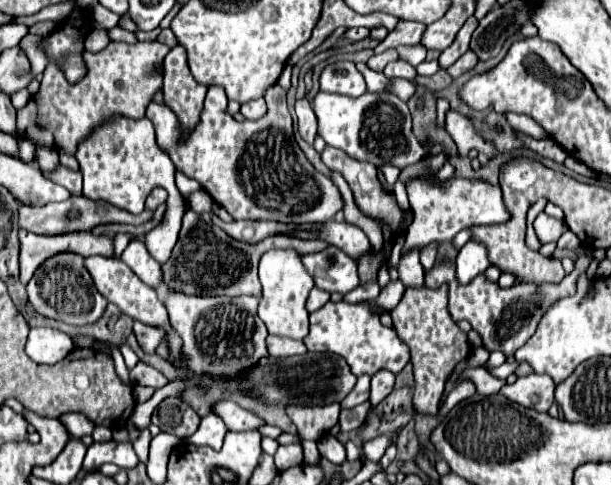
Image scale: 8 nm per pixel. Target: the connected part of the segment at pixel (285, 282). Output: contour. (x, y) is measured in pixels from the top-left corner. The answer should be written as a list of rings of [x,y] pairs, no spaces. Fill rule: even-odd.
[[[293,249],[267,251],[259,261],[259,279],[263,295],[257,313],[259,319],[267,325],[267,331],[271,335],[303,341],[305,335],[309,333],[309,313],[305,309],[305,301],[309,297],[309,291],[313,289],[313,279],[305,271],[305,267],[301,267],[297,251]]]

